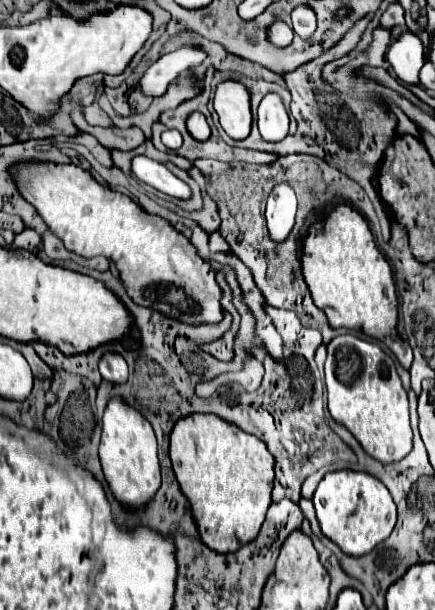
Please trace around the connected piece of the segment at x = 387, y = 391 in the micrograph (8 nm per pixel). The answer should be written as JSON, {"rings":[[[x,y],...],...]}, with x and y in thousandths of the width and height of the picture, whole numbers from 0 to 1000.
{"rings":[[[775,549],[752,566],[747,625],[761,684],[798,700],[830,733],[876,759],[926,752],[949,730],[936,641],[908,608],[903,589],[867,566],[816,549]]]}

